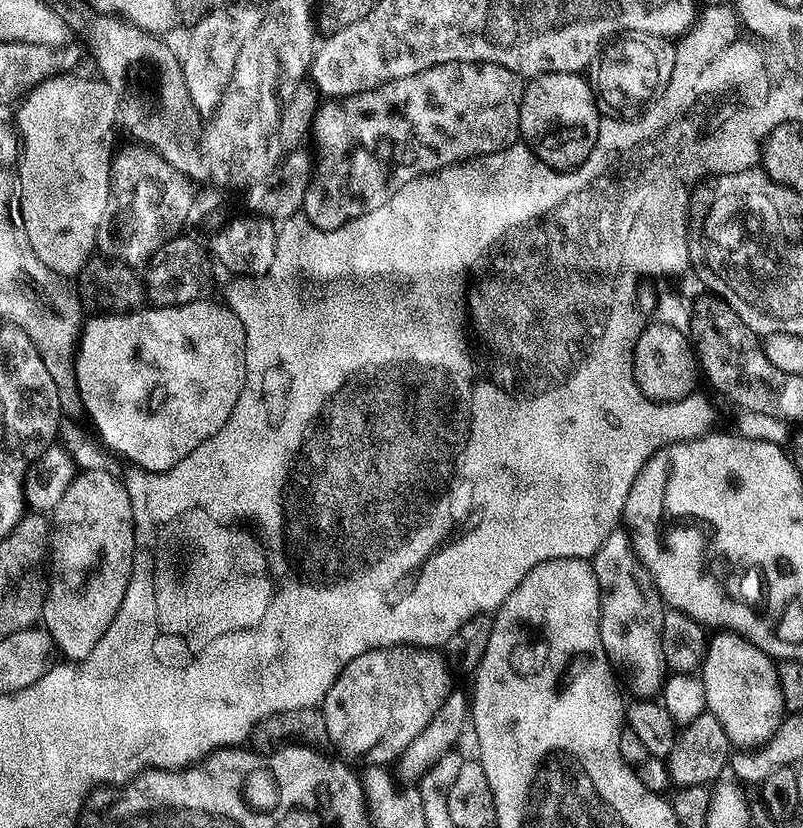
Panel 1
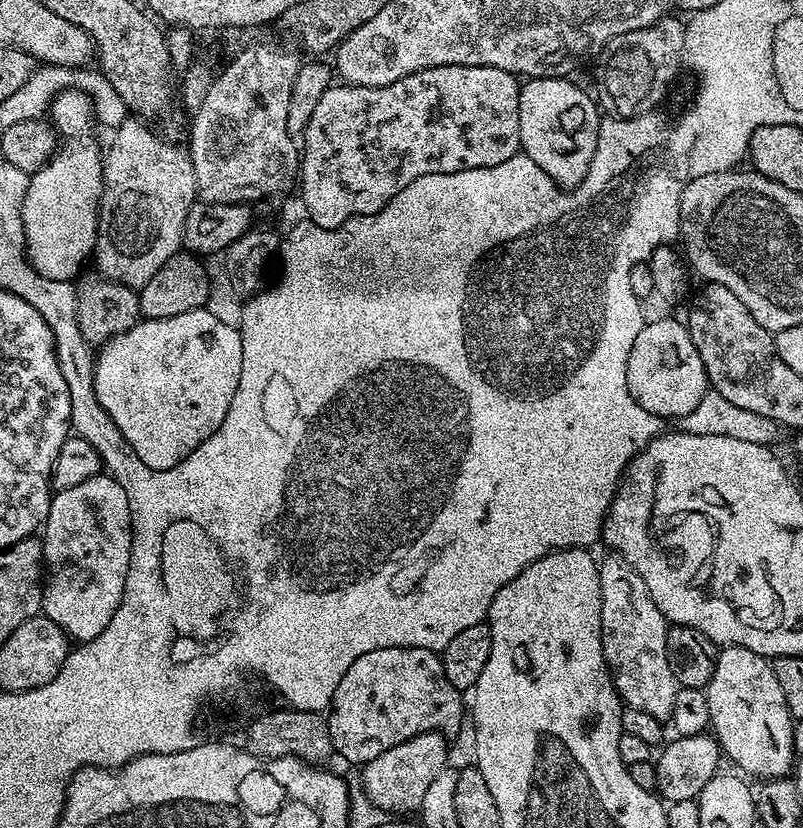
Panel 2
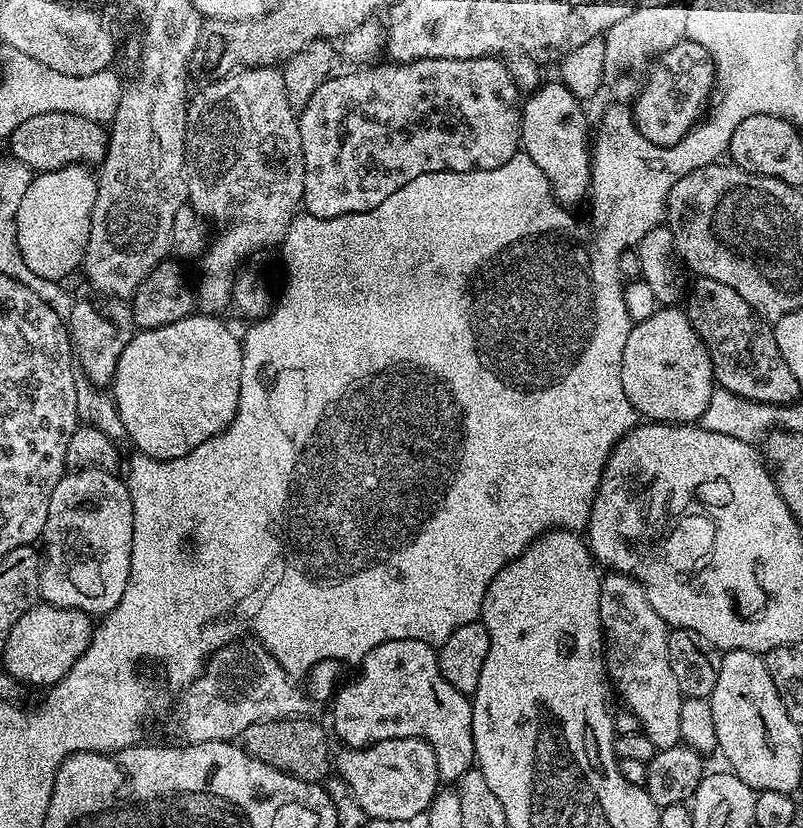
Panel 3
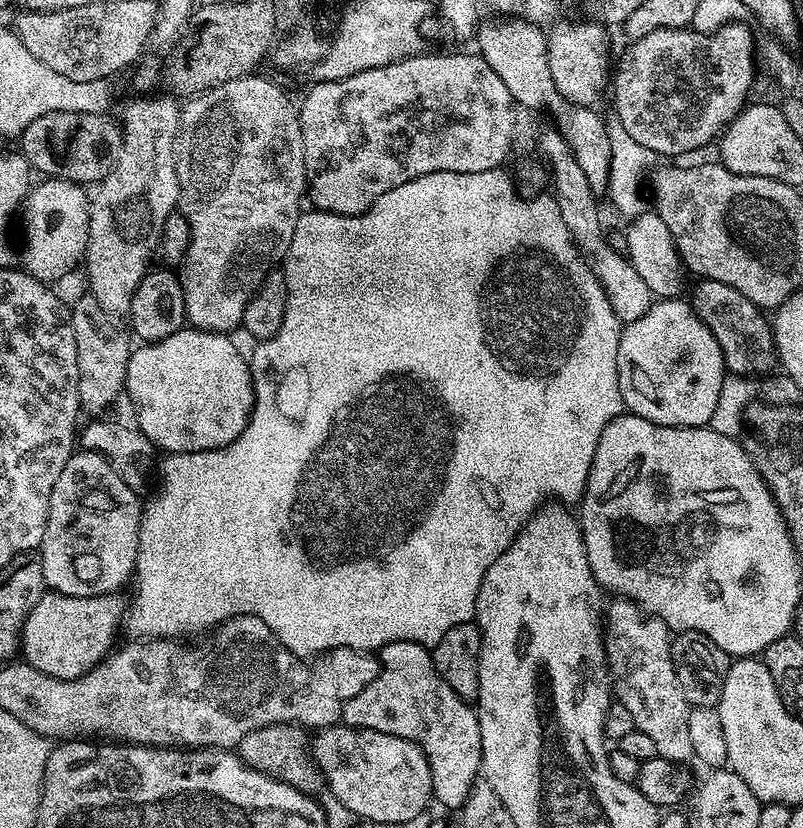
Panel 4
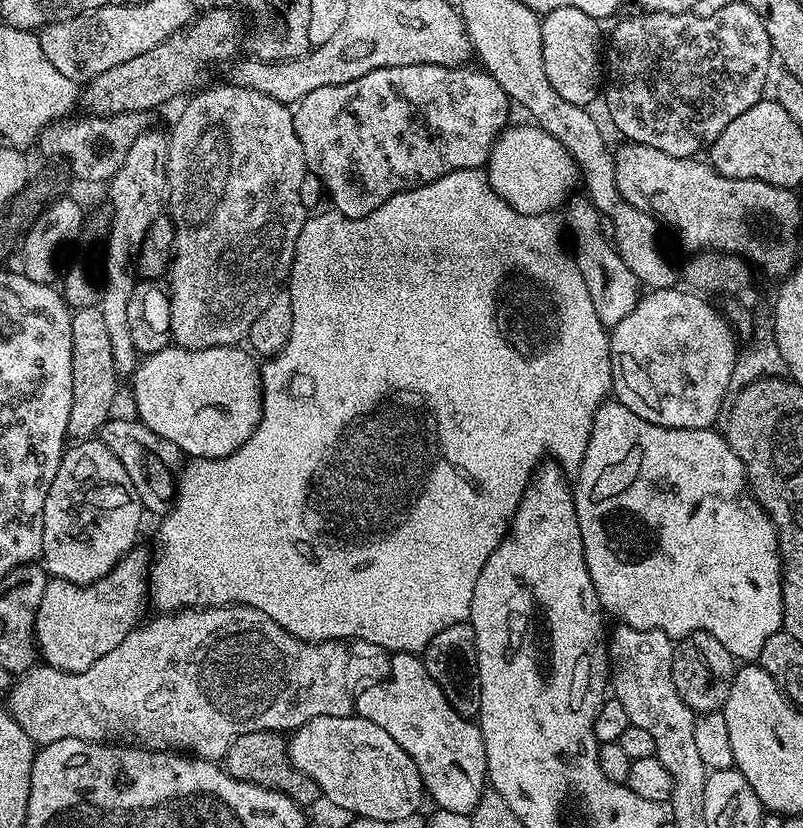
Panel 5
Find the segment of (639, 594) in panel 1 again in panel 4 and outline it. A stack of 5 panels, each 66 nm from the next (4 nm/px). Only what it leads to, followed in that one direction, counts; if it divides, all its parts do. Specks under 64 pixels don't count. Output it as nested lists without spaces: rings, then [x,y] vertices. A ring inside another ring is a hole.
[[[616,598],[613,601],[606,608],[602,635],[615,699],[630,710],[636,728],[654,741],[656,755],[687,765],[694,757],[688,726],[690,705],[682,694],[682,686],[678,686],[678,674],[674,674],[670,629],[657,616],[647,615],[635,600]]]

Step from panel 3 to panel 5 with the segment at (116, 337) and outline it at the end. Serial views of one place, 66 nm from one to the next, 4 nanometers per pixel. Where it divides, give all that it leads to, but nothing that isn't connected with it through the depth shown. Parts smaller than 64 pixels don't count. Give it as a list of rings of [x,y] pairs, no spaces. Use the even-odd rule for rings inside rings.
[[[99,307],[81,308],[72,318],[72,369],[74,370],[74,402],[70,406],[70,426],[68,435],[79,442],[99,433],[100,427],[113,415],[112,407],[116,404],[116,367],[114,366],[114,350],[110,348],[110,333],[106,330],[106,322],[102,322]]]

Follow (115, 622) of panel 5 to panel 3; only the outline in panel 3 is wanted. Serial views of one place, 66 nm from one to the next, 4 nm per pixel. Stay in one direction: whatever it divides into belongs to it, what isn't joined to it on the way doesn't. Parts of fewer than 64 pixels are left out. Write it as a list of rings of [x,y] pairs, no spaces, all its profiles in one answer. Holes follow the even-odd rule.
[[[36,603],[28,612],[23,612],[10,630],[10,638],[2,649],[3,671],[21,685],[59,684],[78,658],[88,649],[94,631],[93,617],[76,608],[59,608],[53,604]]]

